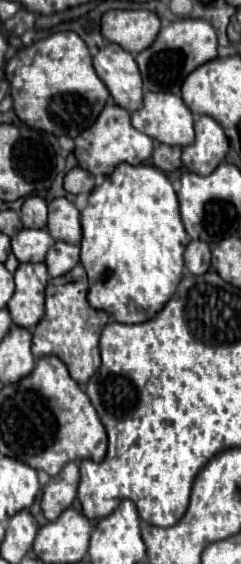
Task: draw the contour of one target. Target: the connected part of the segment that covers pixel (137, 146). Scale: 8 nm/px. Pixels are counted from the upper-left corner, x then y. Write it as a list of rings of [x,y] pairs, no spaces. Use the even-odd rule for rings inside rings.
[[[107,103],[105,109],[101,111],[101,115],[97,117],[95,125],[89,127],[87,131],[91,131],[91,135],[79,135],[75,139],[75,157],[79,161],[79,167],[89,171],[95,177],[109,175],[119,163],[125,163],[125,161],[129,165],[141,165],[153,153],[151,137],[133,129],[131,115],[115,103]]]

